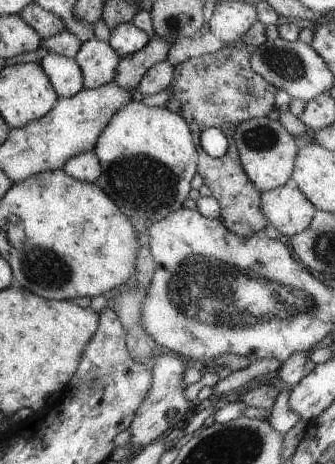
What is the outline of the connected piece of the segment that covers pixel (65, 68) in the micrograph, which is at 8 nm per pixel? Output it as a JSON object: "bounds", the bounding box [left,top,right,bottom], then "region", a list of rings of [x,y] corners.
{"bounds":[39,53,84,99],"region":[[[48,53],[39,65],[59,97],[66,99],[84,89],[84,76],[75,59]]]}

